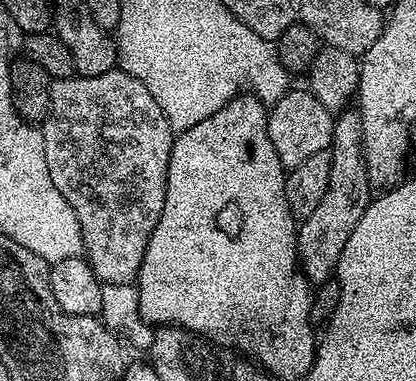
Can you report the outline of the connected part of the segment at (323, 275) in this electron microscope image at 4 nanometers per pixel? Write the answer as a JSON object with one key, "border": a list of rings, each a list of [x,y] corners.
{"border":[[[348,110],[335,116],[335,129],[329,151],[331,165],[325,198],[321,198],[321,206],[317,206],[313,214],[306,216],[297,228],[297,255],[304,276],[315,286],[336,275],[341,250],[345,250],[345,242],[349,242],[353,226],[361,222],[361,214],[365,214],[373,199],[373,185],[367,178],[367,167],[363,161],[361,118],[358,111]]]}

